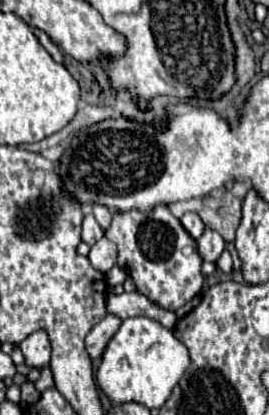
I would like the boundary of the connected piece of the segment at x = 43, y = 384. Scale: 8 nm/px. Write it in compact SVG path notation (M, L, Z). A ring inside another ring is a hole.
M43 368L39 380L35 382L35 388L37 388L39 392L45 392L45 390L49 390L49 388L53 388L53 386L55 386L55 382L53 382L51 370L49 370L49 368Z

